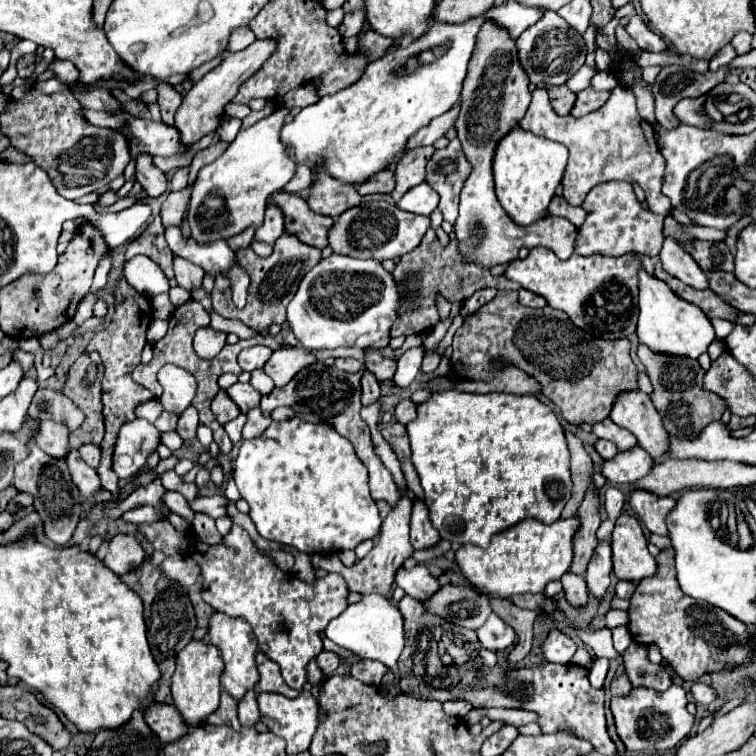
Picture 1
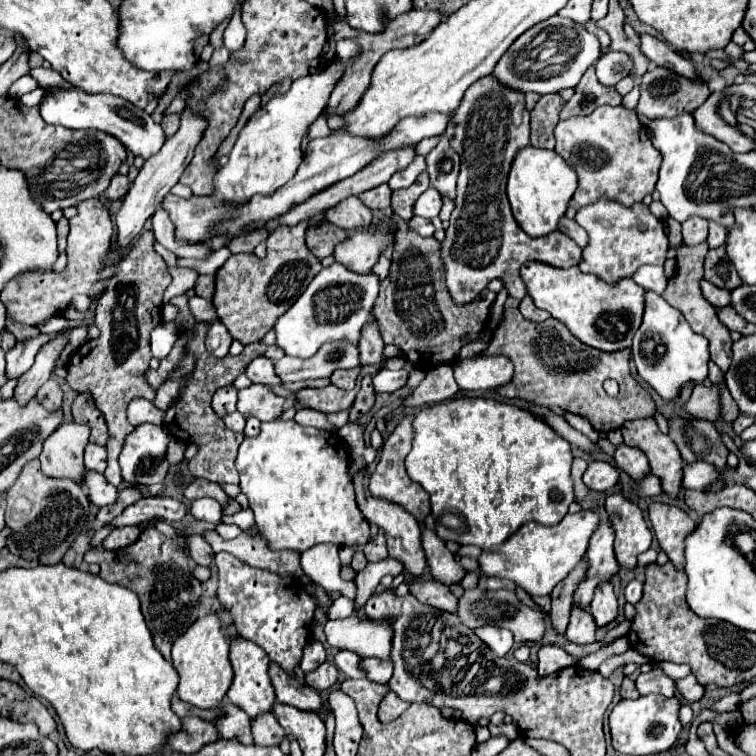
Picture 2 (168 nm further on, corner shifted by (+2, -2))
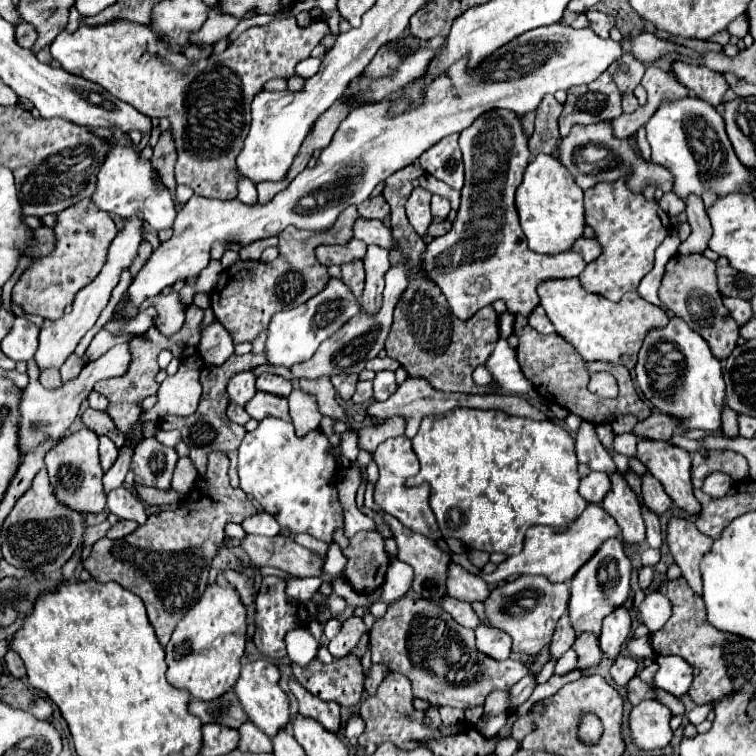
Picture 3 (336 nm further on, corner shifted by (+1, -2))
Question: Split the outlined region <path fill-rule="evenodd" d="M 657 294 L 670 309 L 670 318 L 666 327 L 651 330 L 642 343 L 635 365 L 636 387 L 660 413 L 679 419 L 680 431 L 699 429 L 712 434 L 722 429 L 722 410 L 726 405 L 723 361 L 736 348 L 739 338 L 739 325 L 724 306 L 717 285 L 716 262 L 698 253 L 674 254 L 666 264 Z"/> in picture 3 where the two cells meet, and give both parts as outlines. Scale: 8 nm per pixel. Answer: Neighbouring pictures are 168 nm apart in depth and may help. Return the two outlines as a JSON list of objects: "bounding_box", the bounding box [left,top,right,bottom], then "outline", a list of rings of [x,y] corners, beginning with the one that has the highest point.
[{"bounding_box":[658,254,739,362],"outline":[[[674,254],[666,264],[658,297],[670,309],[670,315],[680,317],[692,331],[696,331],[710,347],[712,354],[722,362],[736,348],[739,338],[739,325],[724,306],[723,296],[717,285],[716,262],[703,254]]]},{"bounding_box":[635,315,726,434],"outline":[[[670,315],[666,327],[651,330],[642,343],[635,365],[636,387],[660,413],[679,419],[680,431],[699,429],[712,434],[722,429],[722,410],[726,405],[723,366],[705,339],[680,317]]]}]

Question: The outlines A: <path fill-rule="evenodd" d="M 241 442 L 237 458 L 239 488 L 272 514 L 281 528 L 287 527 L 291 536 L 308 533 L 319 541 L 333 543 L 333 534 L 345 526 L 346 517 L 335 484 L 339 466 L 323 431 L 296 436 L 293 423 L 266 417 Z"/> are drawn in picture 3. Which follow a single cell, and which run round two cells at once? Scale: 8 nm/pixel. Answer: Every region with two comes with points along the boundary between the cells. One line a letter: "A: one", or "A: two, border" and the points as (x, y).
A: one

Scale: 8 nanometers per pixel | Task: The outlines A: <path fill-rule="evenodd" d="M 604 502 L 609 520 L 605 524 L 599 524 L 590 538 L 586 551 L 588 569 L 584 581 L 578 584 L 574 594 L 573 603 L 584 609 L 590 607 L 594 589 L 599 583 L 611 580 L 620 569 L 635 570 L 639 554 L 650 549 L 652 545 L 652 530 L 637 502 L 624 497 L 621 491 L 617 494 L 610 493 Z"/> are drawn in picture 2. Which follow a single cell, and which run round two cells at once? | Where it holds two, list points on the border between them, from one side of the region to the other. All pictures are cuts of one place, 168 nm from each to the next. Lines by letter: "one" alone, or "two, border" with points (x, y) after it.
A: two, border (609, 519), (615, 533), (613, 554), (620, 568)

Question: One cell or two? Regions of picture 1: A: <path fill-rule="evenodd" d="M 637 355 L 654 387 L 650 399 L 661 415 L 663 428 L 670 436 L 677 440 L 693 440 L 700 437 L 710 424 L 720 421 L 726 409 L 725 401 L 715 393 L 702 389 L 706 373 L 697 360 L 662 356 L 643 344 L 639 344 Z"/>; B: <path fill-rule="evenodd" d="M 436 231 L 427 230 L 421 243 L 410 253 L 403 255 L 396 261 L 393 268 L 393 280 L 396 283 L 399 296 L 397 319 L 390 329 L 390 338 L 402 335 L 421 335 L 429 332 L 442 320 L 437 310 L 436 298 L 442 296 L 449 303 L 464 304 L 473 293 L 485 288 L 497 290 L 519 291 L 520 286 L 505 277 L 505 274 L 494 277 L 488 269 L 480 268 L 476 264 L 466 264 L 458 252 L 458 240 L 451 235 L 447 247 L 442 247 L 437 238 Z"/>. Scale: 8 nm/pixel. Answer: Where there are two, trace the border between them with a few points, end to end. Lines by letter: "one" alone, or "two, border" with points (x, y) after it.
A: one
B: one

